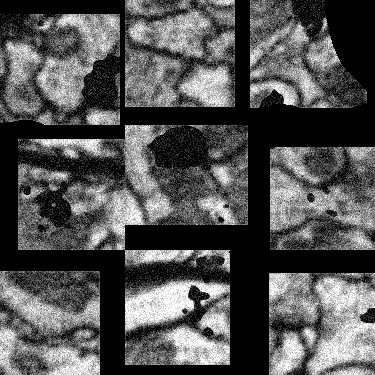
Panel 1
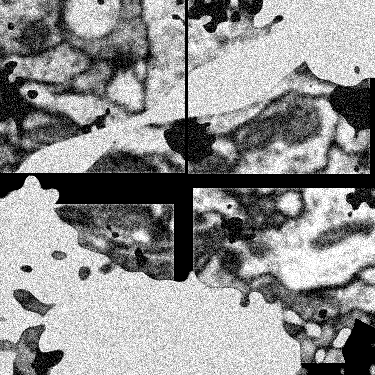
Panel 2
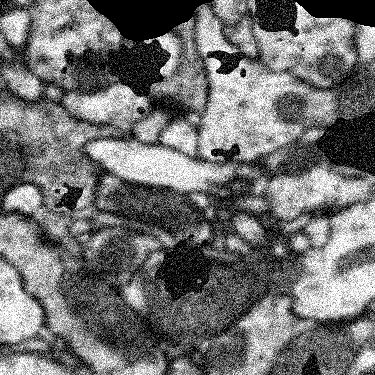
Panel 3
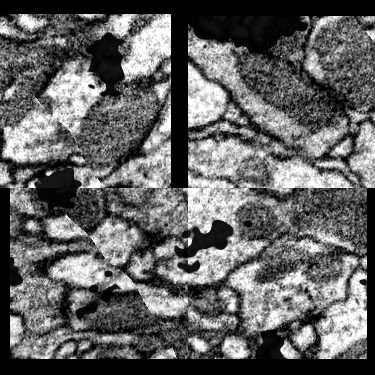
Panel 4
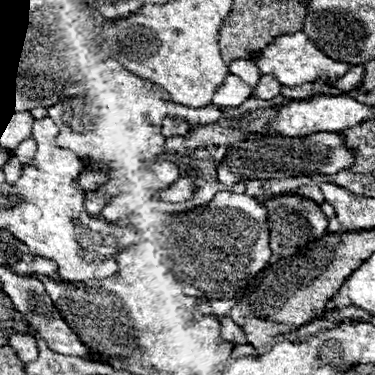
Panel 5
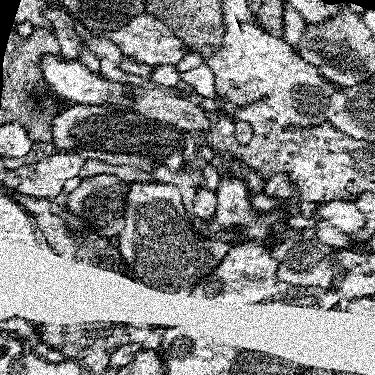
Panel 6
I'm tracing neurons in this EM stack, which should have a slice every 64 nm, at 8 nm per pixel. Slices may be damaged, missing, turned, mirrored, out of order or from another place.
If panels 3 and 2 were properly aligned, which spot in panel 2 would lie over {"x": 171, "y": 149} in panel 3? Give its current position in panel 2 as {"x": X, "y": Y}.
{"x": 120, "y": 108}

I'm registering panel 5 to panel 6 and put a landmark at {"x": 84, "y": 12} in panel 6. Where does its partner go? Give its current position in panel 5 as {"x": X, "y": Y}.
{"x": 357, "y": 49}

